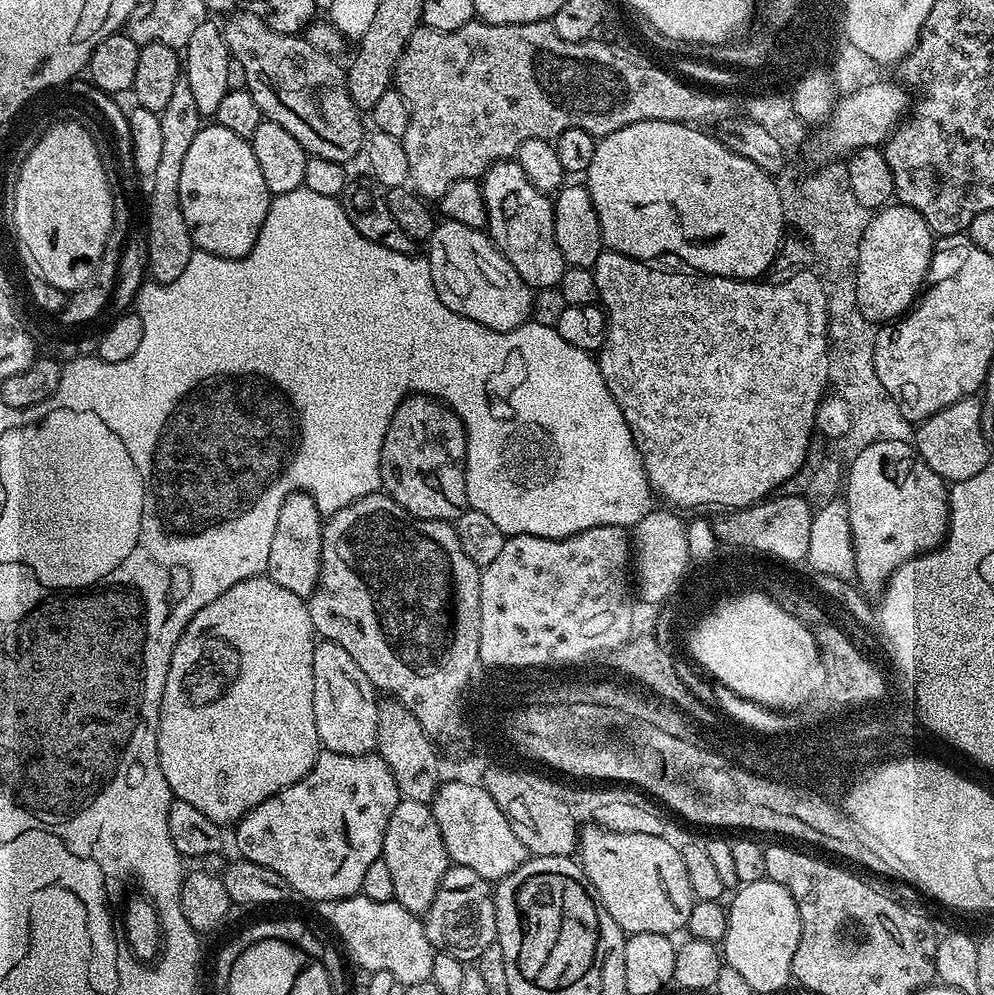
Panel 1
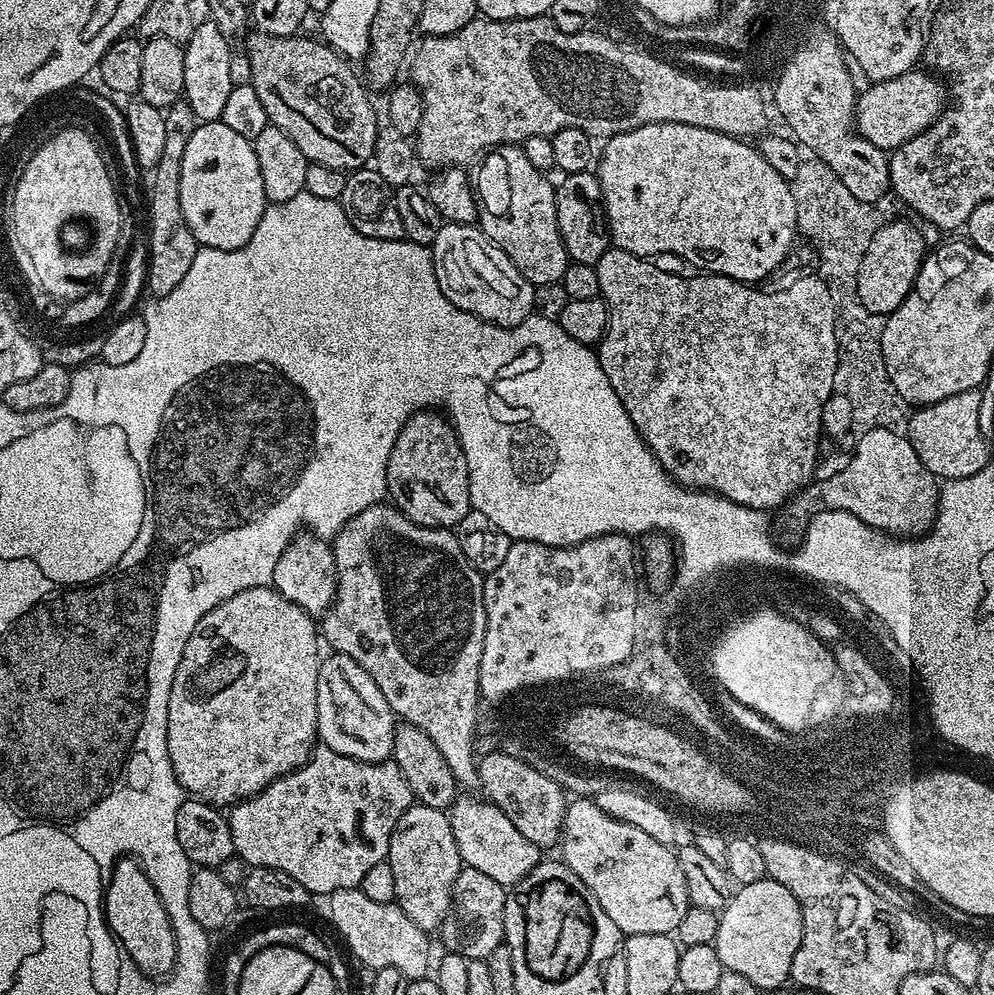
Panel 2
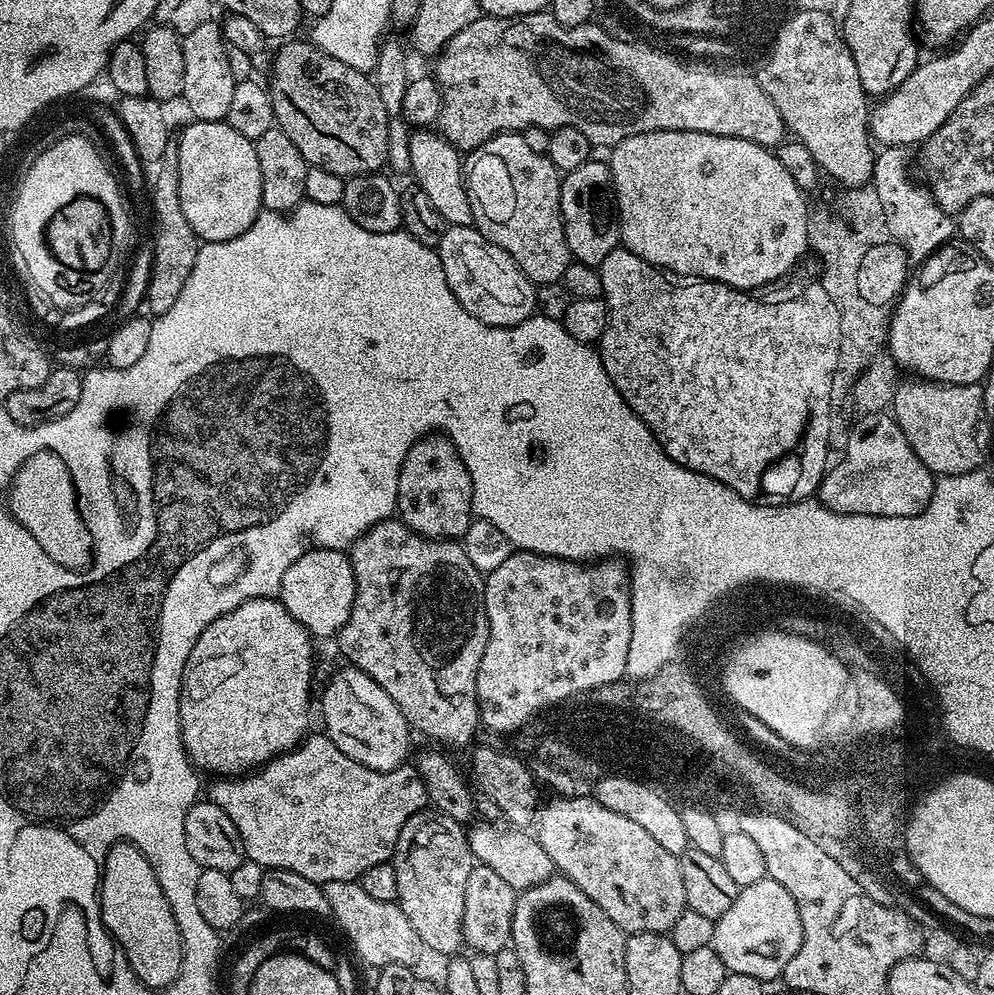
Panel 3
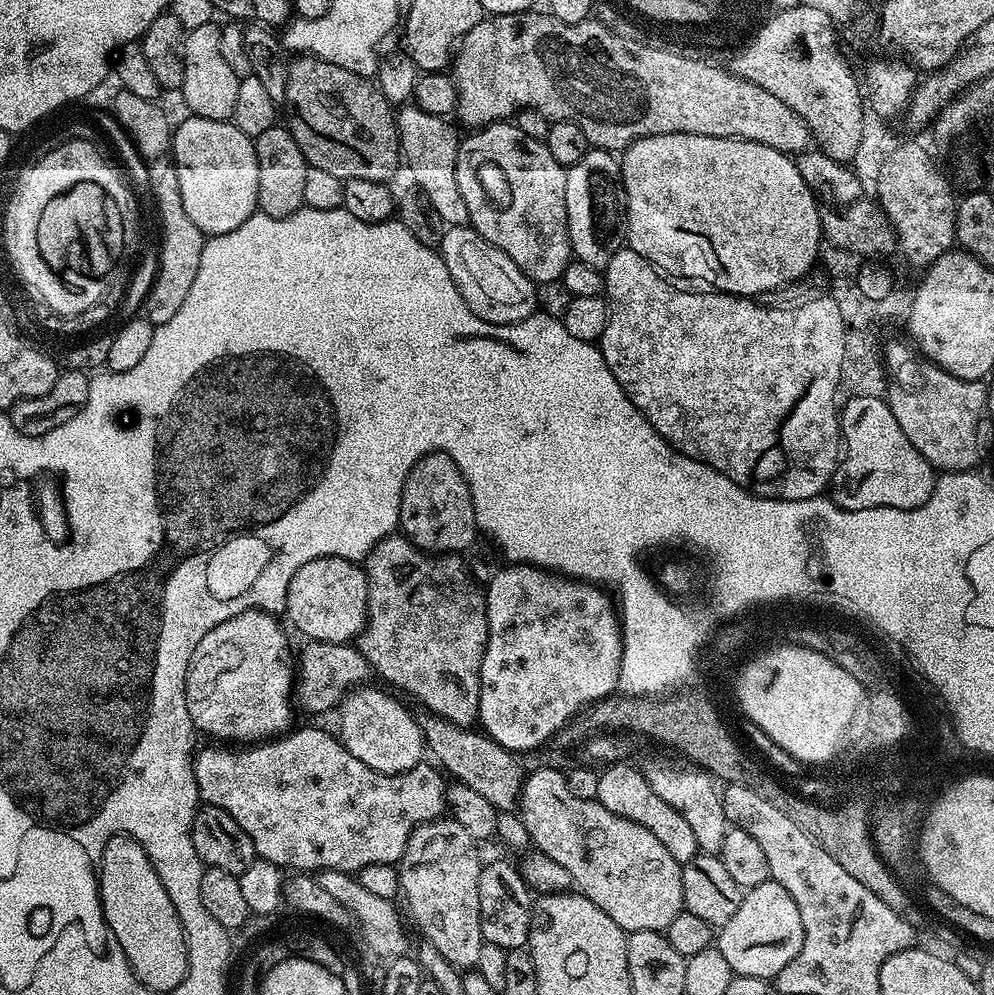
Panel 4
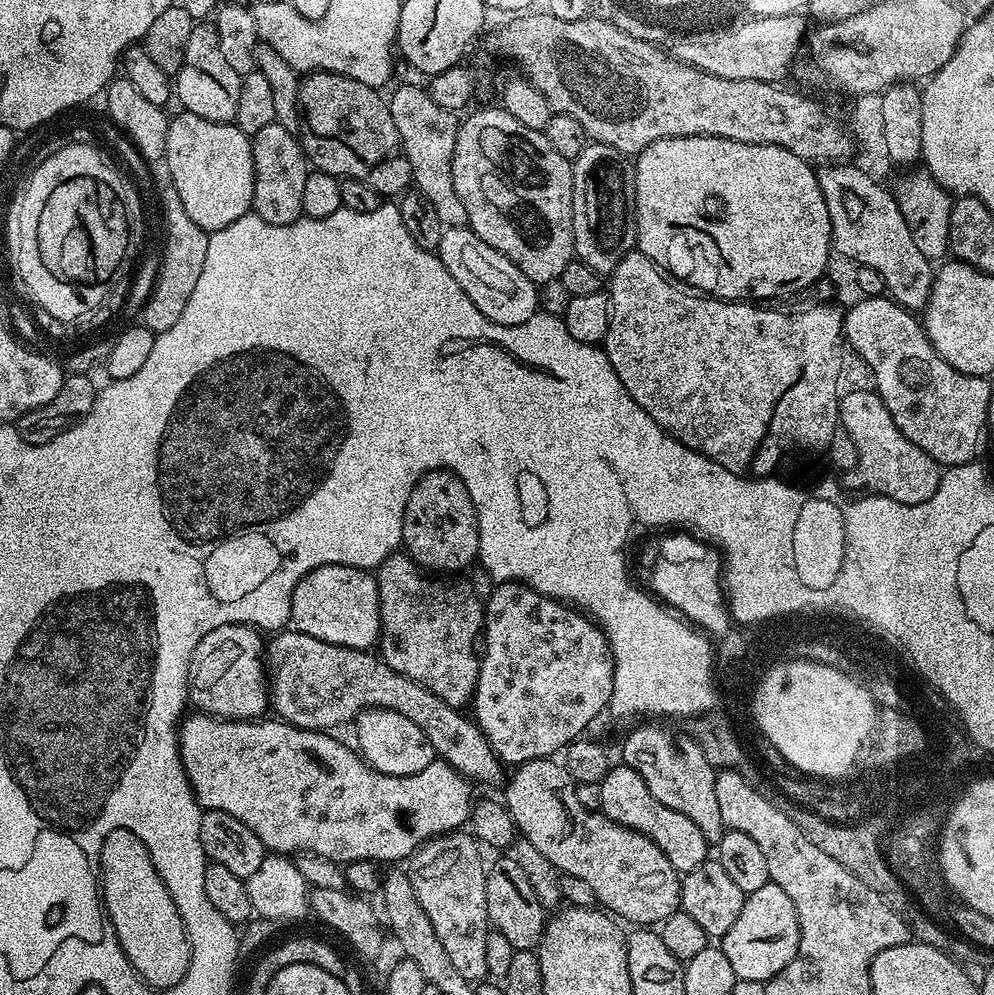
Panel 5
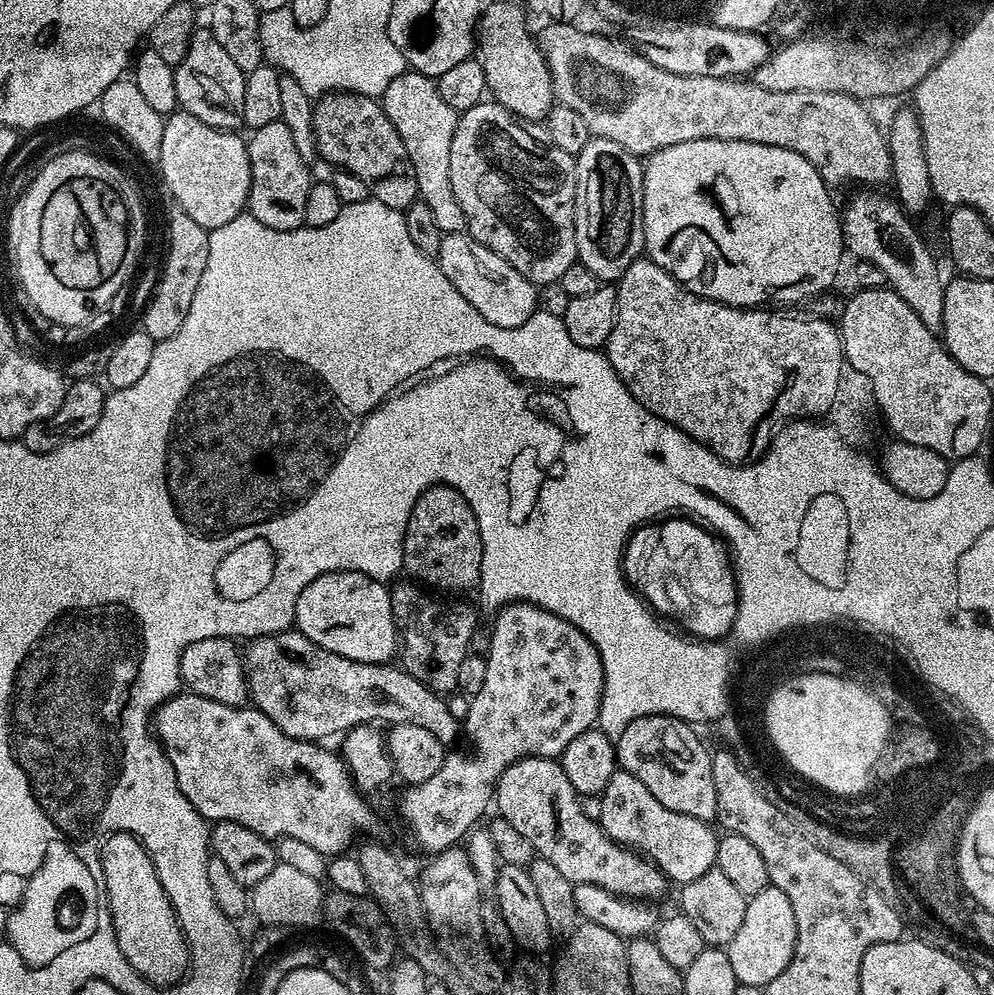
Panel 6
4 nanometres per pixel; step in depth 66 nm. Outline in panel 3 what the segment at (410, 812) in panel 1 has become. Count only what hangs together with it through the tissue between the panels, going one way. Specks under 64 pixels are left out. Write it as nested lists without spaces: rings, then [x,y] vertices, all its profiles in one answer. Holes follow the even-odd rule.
[[[435,810],[415,812],[402,826],[391,864],[398,874],[398,898],[402,914],[418,933],[421,945],[432,952],[451,958],[465,947],[464,911],[466,882],[474,867],[465,825]]]

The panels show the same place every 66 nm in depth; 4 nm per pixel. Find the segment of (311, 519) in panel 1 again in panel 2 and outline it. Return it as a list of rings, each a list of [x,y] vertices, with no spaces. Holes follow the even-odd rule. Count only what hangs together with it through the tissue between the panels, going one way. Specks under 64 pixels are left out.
[[[308,530],[293,536],[286,550],[282,550],[278,566],[274,566],[271,587],[280,592],[282,598],[294,602],[294,606],[309,612],[313,618],[327,612],[336,599],[336,563],[331,543]]]

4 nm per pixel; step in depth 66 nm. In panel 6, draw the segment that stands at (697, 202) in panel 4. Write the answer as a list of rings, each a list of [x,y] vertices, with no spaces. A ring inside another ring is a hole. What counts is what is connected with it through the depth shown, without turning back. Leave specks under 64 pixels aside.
[[[695,140],[678,142],[678,146],[659,148],[647,157],[644,164],[644,193],[642,194],[642,226],[644,227],[644,252],[647,259],[662,266],[695,296],[705,296],[719,304],[730,304],[734,308],[754,308],[757,306],[780,306],[776,304],[799,305],[806,294],[815,294],[816,288],[824,288],[836,272],[836,260],[840,260],[844,246],[844,226],[842,212],[832,201],[829,185],[824,183],[818,169],[802,154],[782,146],[760,145],[758,142],[738,142],[737,140]]]

